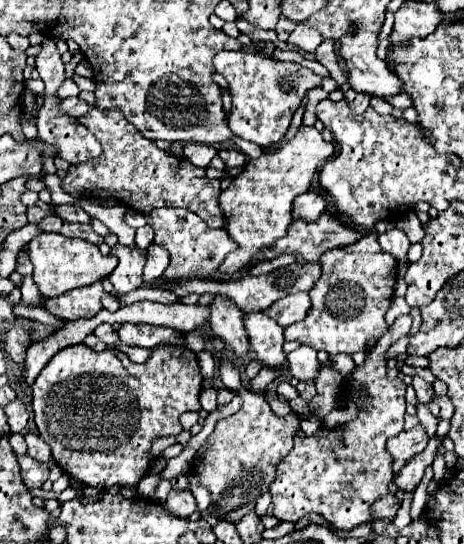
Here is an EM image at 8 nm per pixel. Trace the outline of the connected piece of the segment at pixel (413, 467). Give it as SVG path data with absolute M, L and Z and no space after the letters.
M440 436L430 438L428 446L424 448L424 452L416 454L414 458L410 458L410 462L406 462L406 466L396 476L398 488L402 488L402 490L414 490L418 486L418 482L424 476L424 470L434 462L436 452L438 452L438 447L442 442L443 438Z

